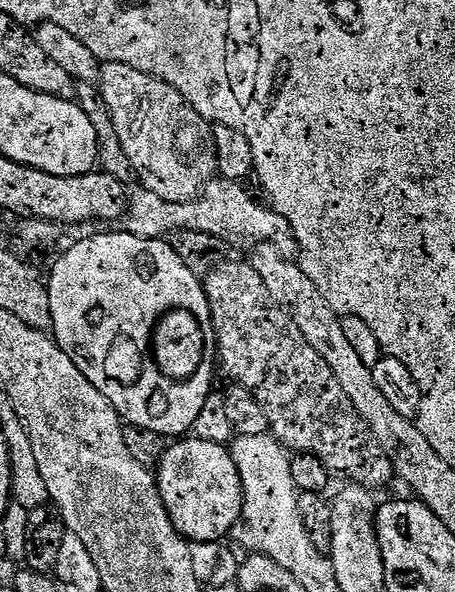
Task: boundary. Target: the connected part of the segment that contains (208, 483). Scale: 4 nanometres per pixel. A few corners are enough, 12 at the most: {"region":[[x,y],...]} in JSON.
{"region":[[168,444],[159,494],[188,542],[222,542],[243,516],[226,444]]}

